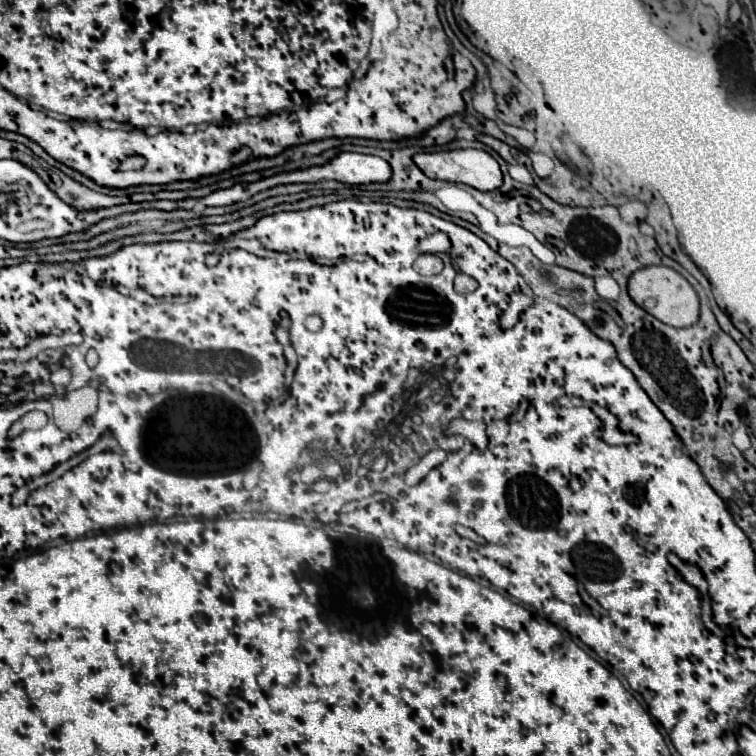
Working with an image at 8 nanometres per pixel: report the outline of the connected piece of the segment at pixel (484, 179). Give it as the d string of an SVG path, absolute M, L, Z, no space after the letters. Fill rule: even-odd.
M448 150L416 154L418 168L434 180L462 182L476 190L490 192L502 186L498 162L484 150Z

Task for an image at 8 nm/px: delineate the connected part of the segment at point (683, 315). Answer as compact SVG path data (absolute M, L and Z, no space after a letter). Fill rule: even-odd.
M646 266L636 270L628 280L628 292L638 306L642 306L648 314L662 320L668 326L686 328L698 322L698 314L700 314L698 294L682 274L678 274L668 266Z

